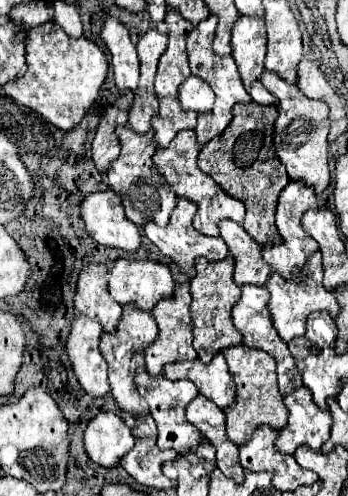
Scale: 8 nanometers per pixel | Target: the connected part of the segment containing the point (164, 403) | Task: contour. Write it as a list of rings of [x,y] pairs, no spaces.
[[[134,354],[132,358],[132,364],[130,364],[130,374],[138,386],[138,394],[146,400],[148,408],[150,408],[150,414],[152,418],[156,420],[156,426],[158,426],[158,446],[160,448],[174,448],[178,454],[186,454],[186,450],[192,450],[194,444],[202,442],[202,434],[198,428],[194,428],[194,424],[188,422],[186,418],[186,406],[198,396],[198,388],[190,382],[190,380],[168,380],[164,376],[158,376],[158,378],[152,378],[148,372],[146,372],[146,366],[144,366],[144,354]]]

